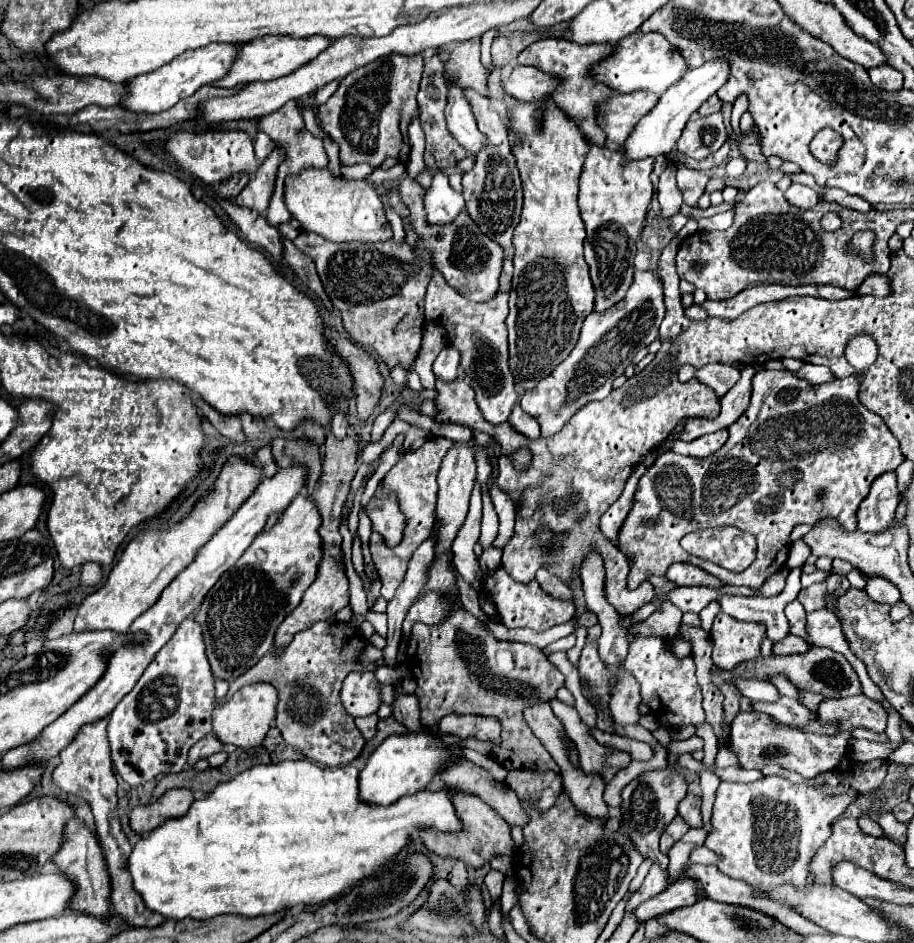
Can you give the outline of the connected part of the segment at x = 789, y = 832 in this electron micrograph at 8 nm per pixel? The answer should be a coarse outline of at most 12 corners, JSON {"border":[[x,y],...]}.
{"border":[[721,782],[705,846],[731,878],[805,884],[857,796]]}

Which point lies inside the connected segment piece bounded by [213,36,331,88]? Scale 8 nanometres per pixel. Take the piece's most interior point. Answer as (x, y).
(270, 57)

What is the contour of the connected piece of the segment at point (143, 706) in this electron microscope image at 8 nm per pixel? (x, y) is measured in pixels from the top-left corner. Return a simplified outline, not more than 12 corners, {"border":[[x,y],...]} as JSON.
{"border":[[187,618],[109,718],[129,786],[213,732],[215,678]]}

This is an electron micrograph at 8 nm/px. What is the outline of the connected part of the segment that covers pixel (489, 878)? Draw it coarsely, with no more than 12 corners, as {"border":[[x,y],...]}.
{"border":[[493,874],[485,876],[485,886],[491,894],[491,902],[499,900],[505,876]]}

